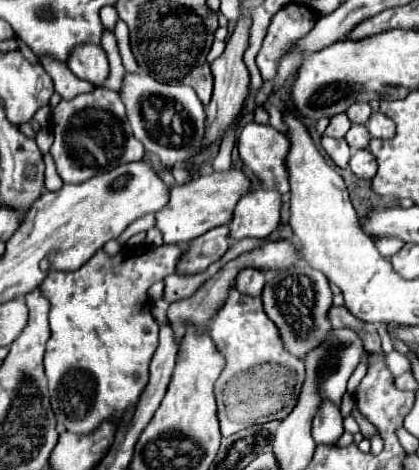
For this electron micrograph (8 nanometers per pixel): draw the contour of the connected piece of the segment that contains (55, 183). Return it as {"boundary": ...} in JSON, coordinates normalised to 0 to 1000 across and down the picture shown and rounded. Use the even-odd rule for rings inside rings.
{"boundary":[[[119,326],[105,330],[105,347],[110,347],[110,402],[115,406],[138,406],[153,394],[153,385],[143,381],[143,372],[134,364],[134,351],[129,351],[129,338],[124,338]]]}

